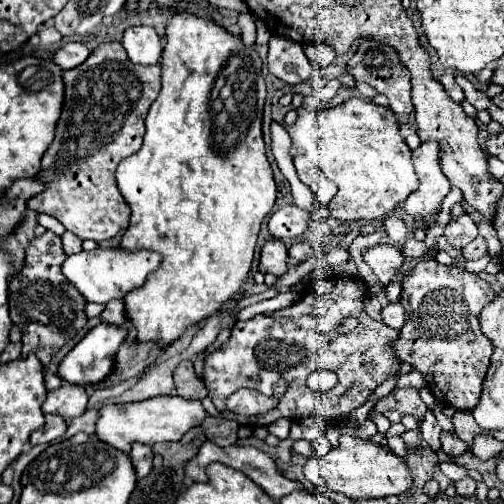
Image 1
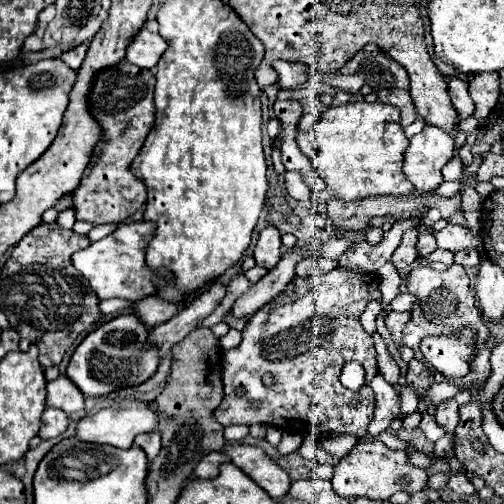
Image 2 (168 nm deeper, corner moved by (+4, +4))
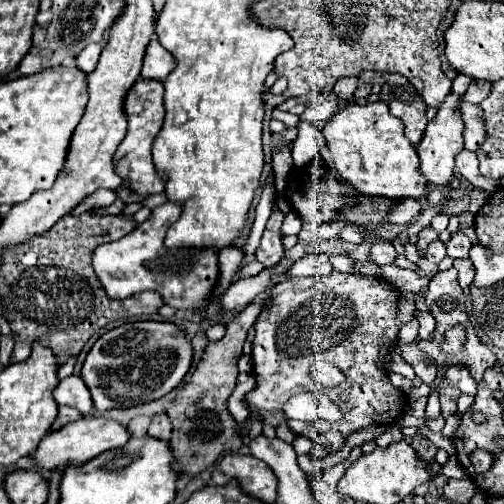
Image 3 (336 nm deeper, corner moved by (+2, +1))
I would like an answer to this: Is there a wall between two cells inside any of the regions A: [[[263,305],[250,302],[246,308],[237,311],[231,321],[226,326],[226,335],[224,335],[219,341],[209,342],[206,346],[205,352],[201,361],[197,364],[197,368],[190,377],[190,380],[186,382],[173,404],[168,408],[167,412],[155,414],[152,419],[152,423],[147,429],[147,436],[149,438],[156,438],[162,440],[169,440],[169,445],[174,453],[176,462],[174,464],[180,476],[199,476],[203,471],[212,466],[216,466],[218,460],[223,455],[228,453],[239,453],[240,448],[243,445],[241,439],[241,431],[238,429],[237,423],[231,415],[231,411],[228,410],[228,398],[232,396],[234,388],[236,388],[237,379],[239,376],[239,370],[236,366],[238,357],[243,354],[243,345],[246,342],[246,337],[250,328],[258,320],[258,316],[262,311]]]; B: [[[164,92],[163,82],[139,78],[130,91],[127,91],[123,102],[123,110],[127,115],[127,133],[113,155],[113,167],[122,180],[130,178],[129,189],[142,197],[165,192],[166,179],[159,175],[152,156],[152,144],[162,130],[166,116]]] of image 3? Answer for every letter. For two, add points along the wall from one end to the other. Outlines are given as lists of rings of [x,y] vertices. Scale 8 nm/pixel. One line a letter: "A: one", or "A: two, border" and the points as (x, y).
A: two, border (167, 412), (172, 426), (169, 440)
B: one

